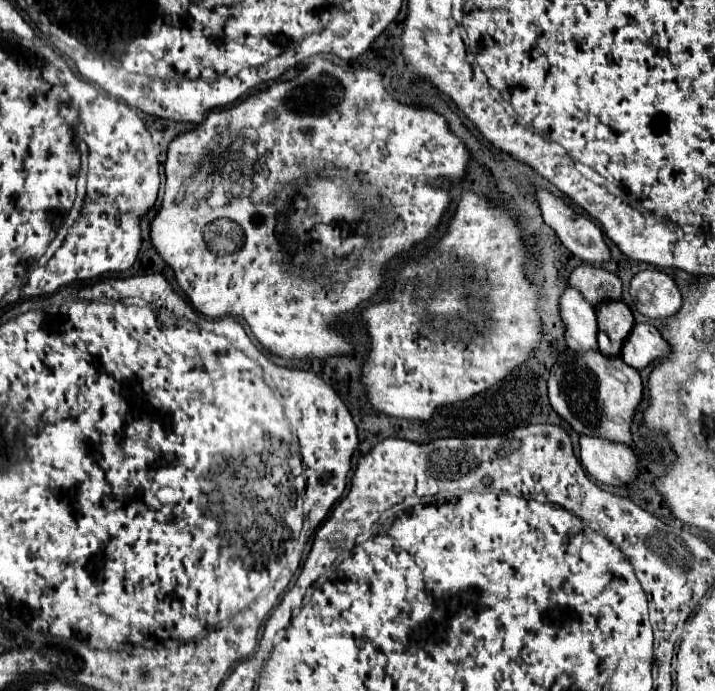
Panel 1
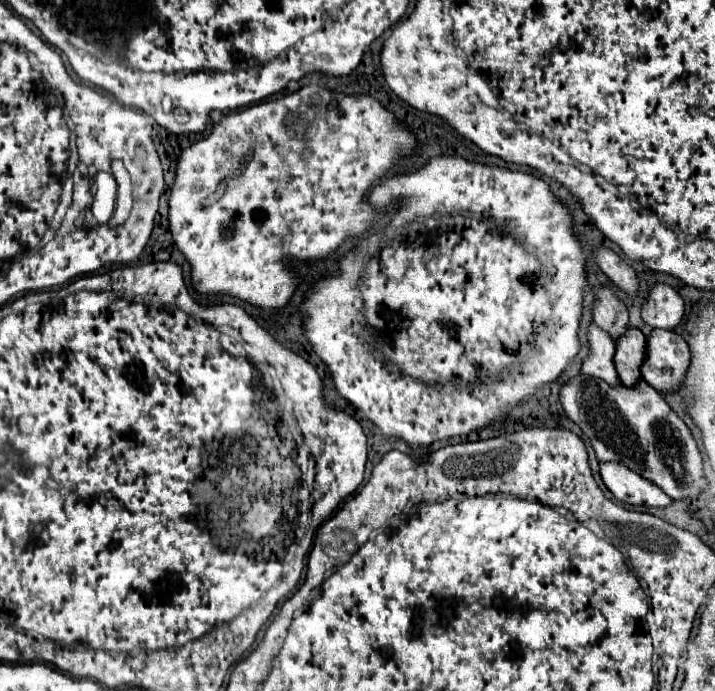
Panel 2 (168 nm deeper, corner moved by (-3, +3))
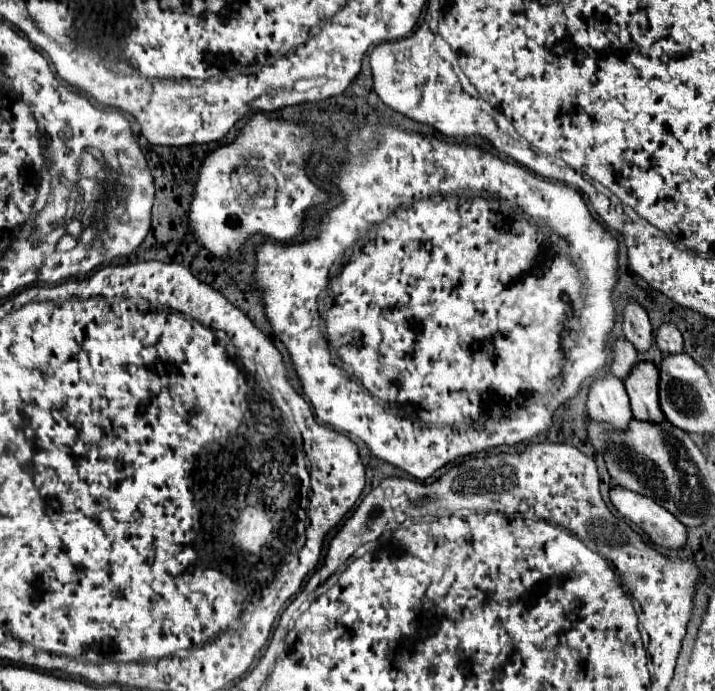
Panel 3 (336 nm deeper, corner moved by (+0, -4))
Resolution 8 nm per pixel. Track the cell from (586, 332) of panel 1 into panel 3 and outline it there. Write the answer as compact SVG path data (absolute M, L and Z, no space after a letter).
M605 375L591 385L587 411L593 421L609 423L617 433L625 433L629 419L633 419L625 385L613 375Z

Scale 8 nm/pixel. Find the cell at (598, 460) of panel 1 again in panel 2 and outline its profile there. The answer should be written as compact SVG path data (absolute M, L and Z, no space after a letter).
M600 462L600 474L606 488L620 500L628 504L648 504L648 506L668 506L670 496L642 478L638 472L624 468L620 462Z

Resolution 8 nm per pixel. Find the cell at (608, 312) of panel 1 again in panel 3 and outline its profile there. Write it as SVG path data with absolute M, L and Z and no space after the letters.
M639 363L625 381L633 417L647 423L663 423L665 415L659 407L659 369L653 363Z

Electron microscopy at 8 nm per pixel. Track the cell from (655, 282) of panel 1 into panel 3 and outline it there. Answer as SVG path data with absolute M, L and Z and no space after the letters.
M665 323L659 327L657 333L657 347L665 353L665 355L675 355L675 353L683 353L683 337L679 333L679 329L671 323Z

